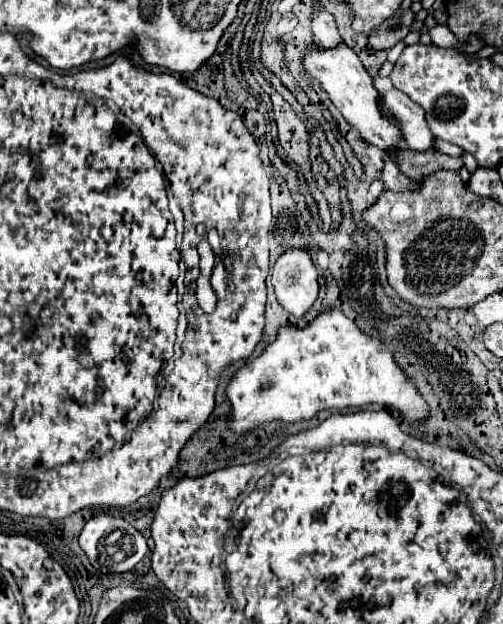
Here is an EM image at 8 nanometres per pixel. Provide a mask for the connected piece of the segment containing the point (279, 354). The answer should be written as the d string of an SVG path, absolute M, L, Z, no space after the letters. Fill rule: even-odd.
M327 309L305 329L279 329L277 339L265 349L265 353L251 363L247 363L227 387L227 397L233 405L233 431L245 433L263 421L301 421L311 419L321 409L343 409L357 407L363 403L381 403L399 409L407 419L421 421L427 417L427 405L419 395L413 381L409 381L403 371L395 365L393 355L373 337L361 333L351 319L347 319L337 309Z

